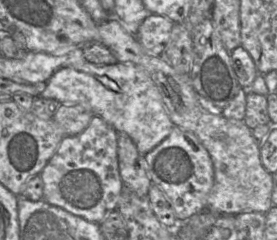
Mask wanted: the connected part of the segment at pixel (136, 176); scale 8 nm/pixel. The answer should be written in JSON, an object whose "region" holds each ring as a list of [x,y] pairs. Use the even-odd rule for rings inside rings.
{"region":[[[118,133],[117,157],[123,184],[138,196],[148,197],[152,185],[148,165],[133,140],[124,133]]]}

